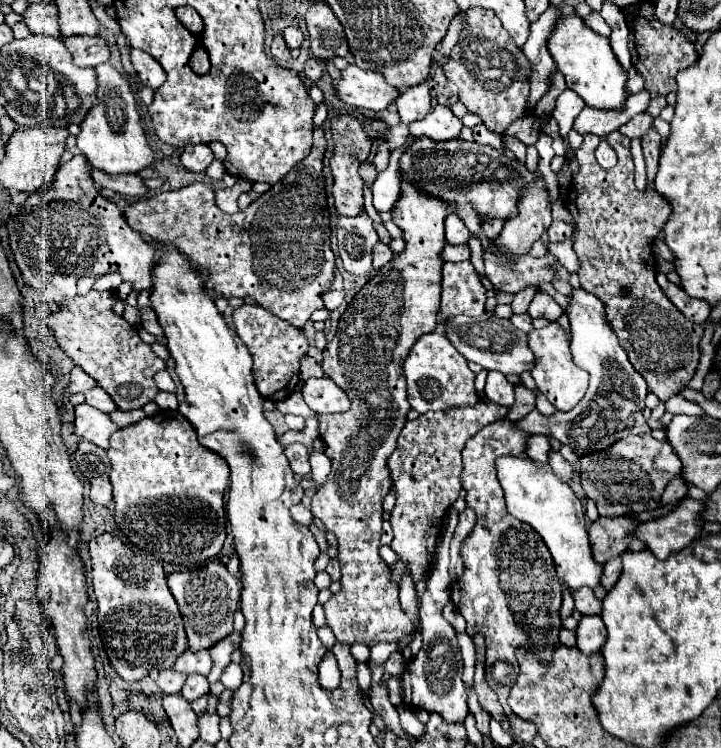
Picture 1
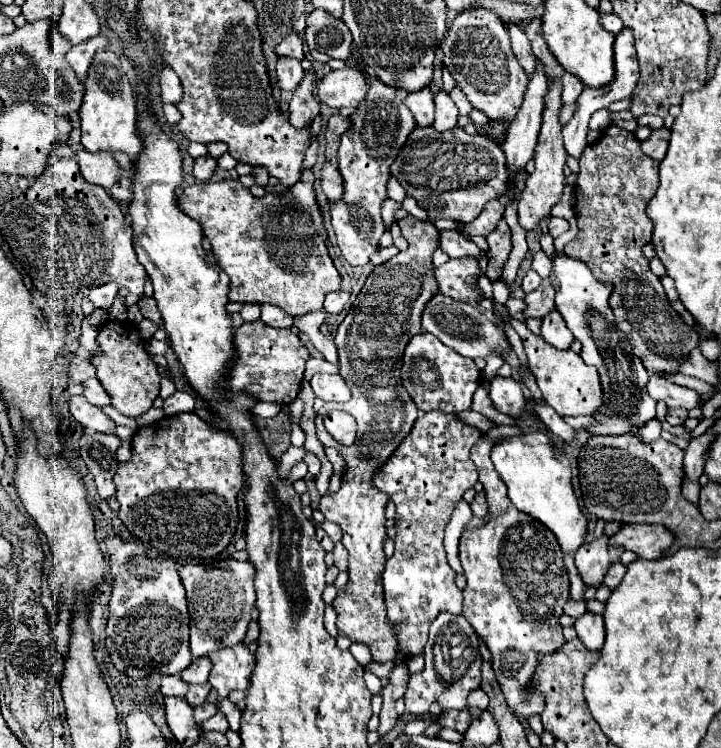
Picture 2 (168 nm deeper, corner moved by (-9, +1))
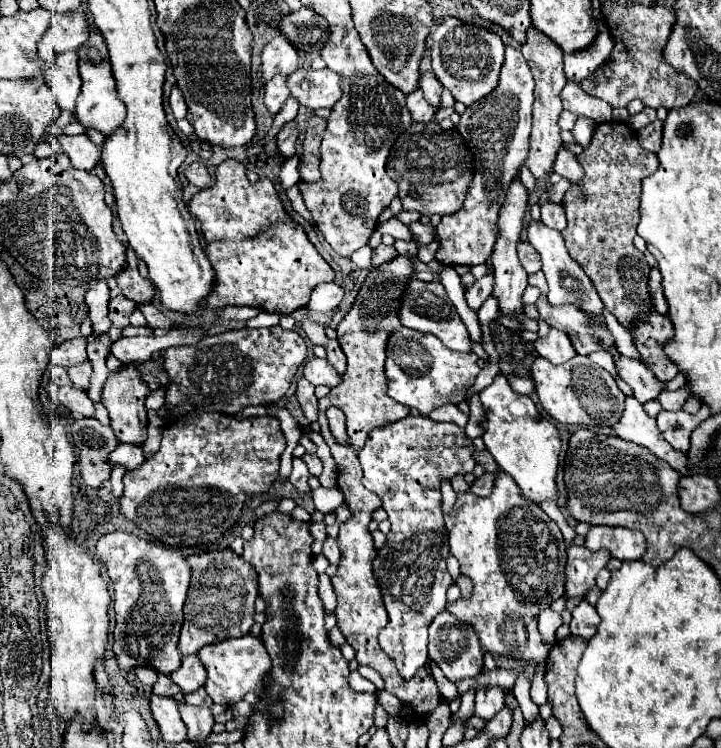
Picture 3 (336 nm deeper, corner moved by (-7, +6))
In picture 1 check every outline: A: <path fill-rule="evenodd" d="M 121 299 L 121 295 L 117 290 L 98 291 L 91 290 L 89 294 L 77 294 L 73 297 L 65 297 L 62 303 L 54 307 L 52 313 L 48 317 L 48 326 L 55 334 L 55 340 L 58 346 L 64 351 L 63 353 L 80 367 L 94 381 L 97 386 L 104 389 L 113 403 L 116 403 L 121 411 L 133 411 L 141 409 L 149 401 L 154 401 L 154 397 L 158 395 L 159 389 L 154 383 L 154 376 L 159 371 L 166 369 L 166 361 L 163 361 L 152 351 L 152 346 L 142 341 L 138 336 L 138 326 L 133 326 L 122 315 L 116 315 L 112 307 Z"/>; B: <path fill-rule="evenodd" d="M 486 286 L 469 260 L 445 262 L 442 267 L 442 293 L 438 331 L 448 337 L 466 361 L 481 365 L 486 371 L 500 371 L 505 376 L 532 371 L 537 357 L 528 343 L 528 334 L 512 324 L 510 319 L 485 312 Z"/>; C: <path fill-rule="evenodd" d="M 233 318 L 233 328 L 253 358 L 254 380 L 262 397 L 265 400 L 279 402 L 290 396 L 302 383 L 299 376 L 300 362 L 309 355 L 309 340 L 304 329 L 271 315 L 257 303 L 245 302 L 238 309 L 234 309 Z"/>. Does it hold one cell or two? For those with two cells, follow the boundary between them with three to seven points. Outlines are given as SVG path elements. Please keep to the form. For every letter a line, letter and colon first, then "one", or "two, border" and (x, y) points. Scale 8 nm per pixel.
A: one
B: two, border (484, 312), (471, 316), (458, 314), (447, 321), (440, 322)
C: one

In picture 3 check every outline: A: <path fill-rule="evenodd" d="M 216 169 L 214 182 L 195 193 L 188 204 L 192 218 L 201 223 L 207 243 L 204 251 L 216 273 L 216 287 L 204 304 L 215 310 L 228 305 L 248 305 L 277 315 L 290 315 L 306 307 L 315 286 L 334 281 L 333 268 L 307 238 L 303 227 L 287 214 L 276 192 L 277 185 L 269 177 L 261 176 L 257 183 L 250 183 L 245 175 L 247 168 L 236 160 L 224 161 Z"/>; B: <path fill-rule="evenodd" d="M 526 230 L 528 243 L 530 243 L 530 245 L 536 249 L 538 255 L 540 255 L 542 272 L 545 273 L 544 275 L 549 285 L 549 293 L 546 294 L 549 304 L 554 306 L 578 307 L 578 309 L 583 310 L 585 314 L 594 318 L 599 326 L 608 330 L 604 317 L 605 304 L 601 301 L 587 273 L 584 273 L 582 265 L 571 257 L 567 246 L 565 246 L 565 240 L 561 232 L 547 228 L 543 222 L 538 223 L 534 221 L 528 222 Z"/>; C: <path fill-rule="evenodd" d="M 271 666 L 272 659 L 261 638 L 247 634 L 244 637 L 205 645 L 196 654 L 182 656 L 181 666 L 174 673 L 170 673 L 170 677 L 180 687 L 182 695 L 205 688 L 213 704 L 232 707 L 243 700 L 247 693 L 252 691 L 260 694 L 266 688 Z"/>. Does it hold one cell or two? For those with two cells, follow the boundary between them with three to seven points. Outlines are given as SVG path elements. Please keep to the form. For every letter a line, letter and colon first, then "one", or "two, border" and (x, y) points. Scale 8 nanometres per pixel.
A: one
B: one
C: two, border (195, 654), (206, 671), (204, 687)

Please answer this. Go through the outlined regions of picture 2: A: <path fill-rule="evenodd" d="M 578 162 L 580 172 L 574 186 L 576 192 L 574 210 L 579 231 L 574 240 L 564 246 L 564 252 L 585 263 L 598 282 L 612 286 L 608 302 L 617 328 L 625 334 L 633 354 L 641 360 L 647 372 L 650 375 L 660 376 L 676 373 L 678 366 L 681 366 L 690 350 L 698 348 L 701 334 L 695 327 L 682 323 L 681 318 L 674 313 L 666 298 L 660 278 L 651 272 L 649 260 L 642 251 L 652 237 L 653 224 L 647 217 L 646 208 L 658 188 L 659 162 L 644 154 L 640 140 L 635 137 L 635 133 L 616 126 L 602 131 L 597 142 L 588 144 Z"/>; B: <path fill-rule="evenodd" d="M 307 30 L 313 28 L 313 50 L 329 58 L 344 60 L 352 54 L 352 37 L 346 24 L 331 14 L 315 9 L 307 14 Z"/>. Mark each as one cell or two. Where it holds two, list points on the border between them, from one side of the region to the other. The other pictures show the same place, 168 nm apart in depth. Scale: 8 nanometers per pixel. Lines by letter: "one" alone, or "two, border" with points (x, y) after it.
A: one
B: one

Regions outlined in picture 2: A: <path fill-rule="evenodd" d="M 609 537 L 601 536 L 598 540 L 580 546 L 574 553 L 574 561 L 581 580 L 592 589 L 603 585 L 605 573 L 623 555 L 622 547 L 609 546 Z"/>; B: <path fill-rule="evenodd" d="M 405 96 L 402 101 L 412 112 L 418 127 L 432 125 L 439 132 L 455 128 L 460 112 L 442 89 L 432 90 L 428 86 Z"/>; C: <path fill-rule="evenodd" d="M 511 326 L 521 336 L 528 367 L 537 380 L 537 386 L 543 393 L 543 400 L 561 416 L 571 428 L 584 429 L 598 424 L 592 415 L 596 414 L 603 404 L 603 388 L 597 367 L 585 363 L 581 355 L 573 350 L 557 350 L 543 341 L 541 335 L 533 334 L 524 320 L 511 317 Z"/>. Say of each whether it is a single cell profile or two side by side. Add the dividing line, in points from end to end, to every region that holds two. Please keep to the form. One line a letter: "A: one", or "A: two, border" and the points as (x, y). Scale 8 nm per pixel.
A: one
B: two, border (434, 90), (432, 95), (434, 106), (432, 125)
C: two, border (591, 417), (581, 414), (578, 416), (565, 416), (563, 418)

